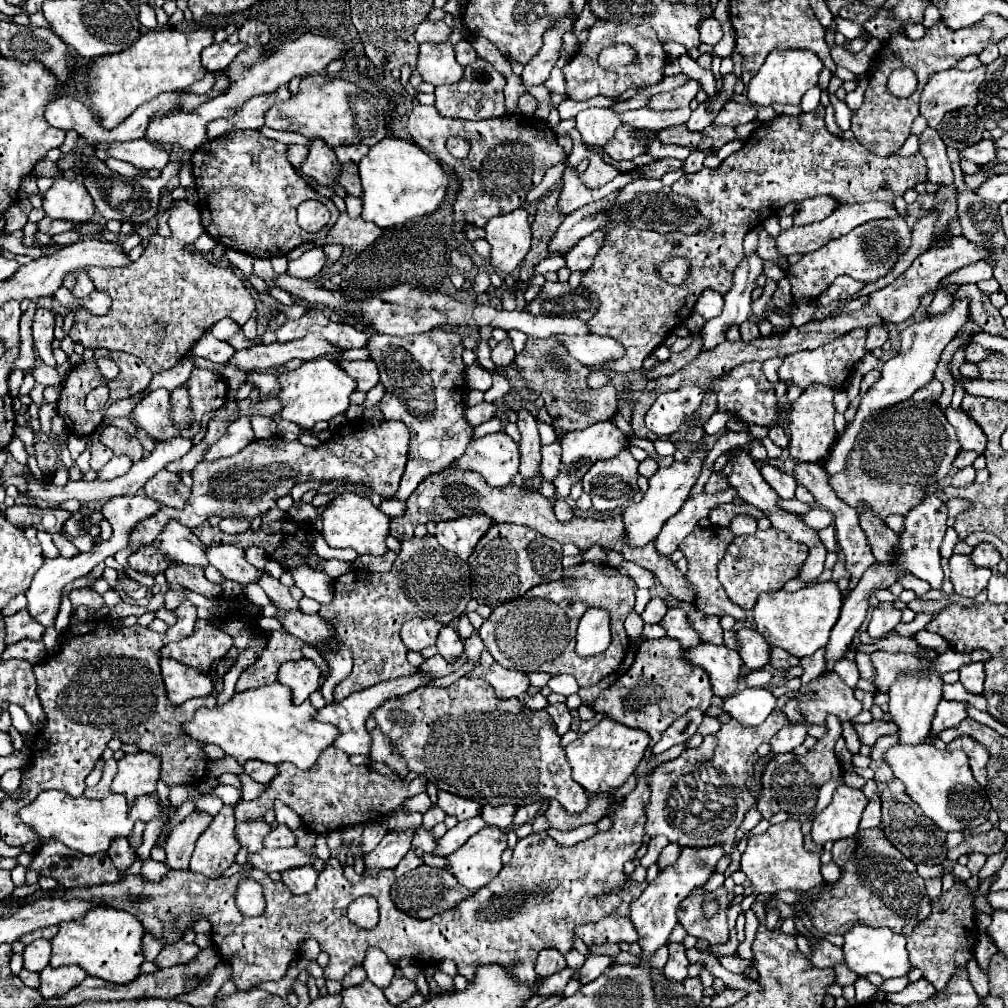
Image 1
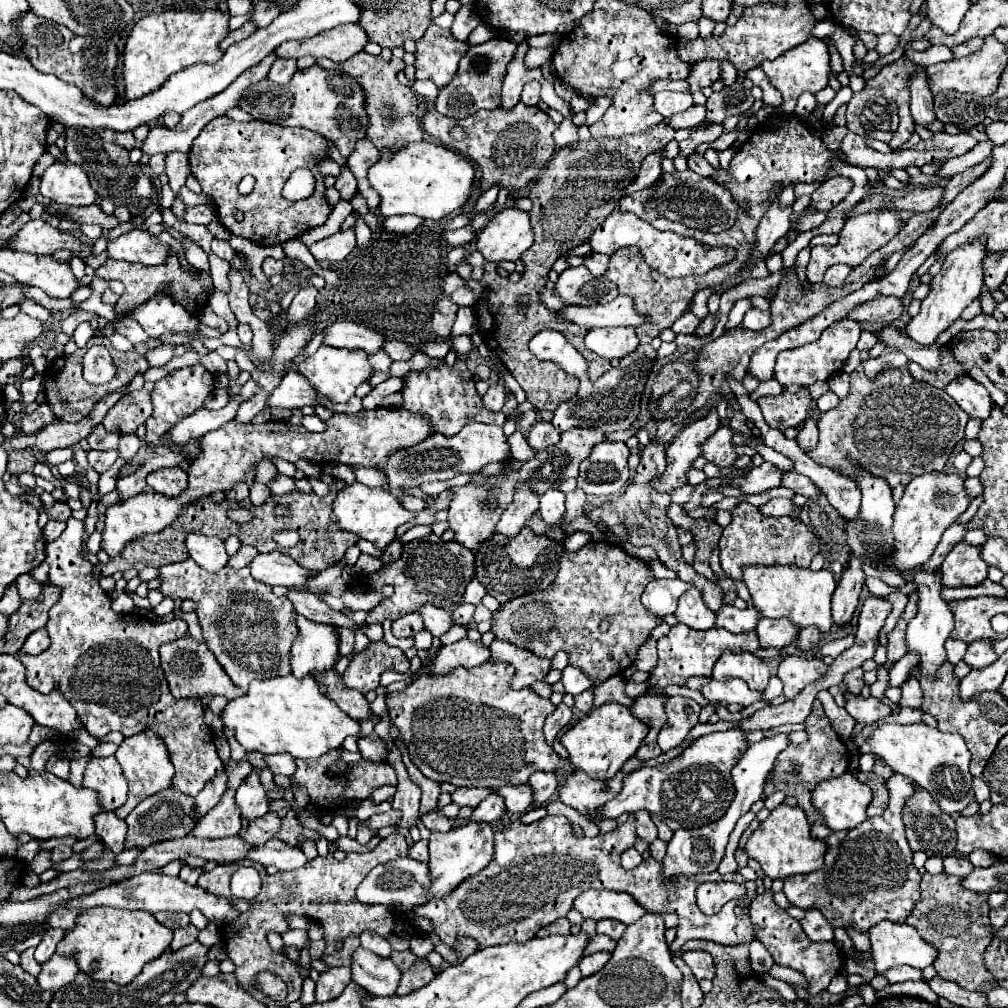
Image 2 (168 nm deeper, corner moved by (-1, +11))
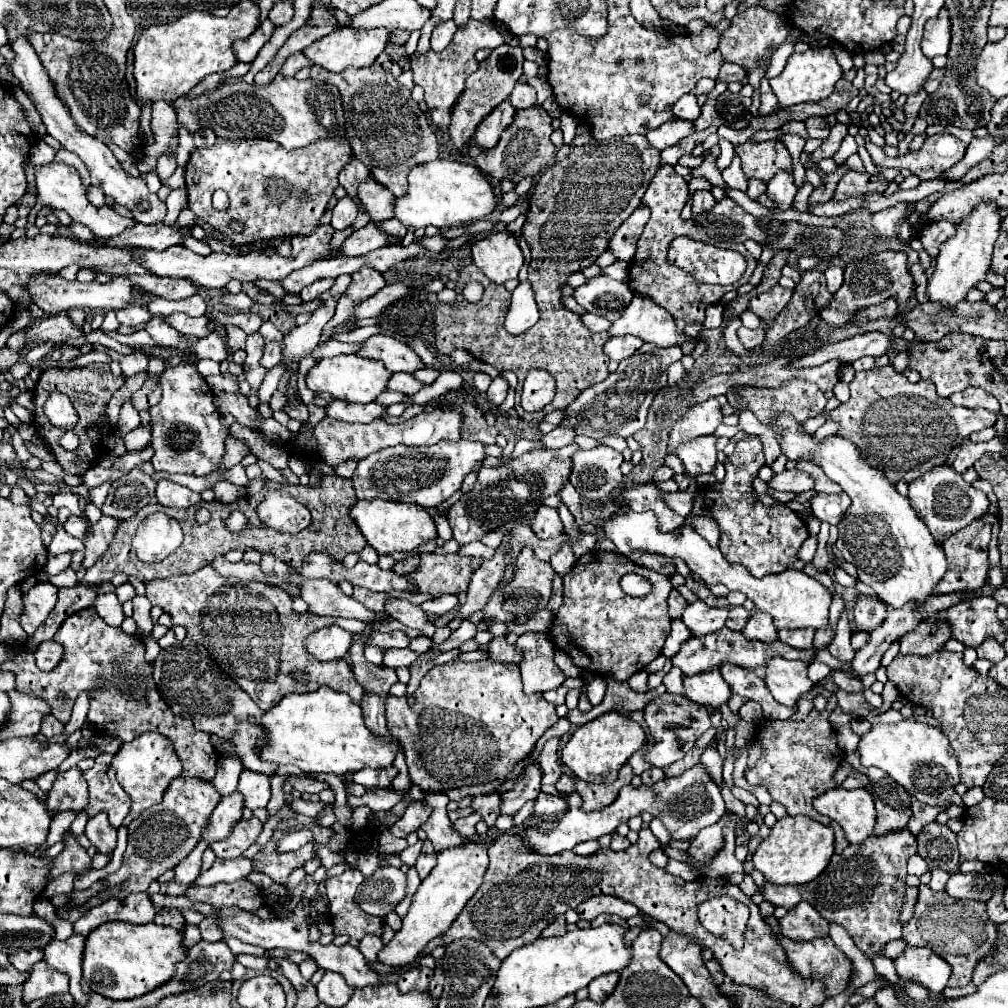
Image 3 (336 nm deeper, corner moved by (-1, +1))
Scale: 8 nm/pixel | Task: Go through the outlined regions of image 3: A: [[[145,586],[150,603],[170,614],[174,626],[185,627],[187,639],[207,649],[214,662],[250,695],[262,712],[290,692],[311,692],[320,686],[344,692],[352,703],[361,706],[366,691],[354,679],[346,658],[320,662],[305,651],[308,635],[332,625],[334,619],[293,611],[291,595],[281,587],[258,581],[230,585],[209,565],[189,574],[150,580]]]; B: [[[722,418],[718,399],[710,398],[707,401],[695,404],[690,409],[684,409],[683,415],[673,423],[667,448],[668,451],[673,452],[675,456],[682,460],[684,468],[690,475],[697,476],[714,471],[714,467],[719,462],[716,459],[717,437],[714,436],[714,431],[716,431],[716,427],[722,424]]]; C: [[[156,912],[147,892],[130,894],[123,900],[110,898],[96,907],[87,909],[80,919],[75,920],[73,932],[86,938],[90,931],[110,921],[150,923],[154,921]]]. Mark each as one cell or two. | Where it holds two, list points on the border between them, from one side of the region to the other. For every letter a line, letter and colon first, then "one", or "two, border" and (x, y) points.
A: one
B: two, border (713, 435), (707, 434), (688, 439), (672, 451)
C: one

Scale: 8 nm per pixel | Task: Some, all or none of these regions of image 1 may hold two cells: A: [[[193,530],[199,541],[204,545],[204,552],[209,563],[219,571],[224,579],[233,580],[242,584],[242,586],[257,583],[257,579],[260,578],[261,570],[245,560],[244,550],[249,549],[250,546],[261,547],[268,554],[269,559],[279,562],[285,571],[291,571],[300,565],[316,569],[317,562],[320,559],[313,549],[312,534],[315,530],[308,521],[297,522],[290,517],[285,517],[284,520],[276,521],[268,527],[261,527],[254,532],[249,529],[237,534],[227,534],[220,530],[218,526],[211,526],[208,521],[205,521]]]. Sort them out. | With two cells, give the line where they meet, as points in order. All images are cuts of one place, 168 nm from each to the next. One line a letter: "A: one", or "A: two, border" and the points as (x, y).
A: two, border (204, 546), (225, 543), (244, 549)

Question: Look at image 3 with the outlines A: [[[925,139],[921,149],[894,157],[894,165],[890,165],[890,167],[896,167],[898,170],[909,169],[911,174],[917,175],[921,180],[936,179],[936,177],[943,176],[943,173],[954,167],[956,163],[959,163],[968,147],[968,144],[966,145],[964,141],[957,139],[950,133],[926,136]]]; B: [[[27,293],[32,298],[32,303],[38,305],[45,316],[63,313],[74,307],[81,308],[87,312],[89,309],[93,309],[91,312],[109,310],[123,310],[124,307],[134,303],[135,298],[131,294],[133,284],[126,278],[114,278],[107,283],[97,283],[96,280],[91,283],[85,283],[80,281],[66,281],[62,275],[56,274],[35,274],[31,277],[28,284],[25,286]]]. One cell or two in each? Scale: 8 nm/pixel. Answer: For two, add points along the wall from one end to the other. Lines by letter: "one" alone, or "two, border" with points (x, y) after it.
A: one
B: one

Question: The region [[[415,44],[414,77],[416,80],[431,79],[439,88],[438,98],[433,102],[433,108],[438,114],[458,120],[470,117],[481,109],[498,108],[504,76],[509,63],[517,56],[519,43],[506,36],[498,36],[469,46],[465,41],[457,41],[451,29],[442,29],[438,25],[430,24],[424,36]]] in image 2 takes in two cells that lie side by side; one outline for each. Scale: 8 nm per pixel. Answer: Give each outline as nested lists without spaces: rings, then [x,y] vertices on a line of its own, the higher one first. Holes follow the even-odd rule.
[[[430,24],[415,44],[414,77],[416,80],[431,79],[439,89],[452,81],[460,59],[469,49],[469,43],[457,41],[451,29],[435,24]]]
[[[498,36],[484,43],[469,46],[468,52],[459,61],[452,81],[439,89],[438,98],[433,102],[433,108],[437,113],[458,120],[470,117],[481,109],[497,109],[504,76],[509,63],[517,56],[518,44],[506,36]]]

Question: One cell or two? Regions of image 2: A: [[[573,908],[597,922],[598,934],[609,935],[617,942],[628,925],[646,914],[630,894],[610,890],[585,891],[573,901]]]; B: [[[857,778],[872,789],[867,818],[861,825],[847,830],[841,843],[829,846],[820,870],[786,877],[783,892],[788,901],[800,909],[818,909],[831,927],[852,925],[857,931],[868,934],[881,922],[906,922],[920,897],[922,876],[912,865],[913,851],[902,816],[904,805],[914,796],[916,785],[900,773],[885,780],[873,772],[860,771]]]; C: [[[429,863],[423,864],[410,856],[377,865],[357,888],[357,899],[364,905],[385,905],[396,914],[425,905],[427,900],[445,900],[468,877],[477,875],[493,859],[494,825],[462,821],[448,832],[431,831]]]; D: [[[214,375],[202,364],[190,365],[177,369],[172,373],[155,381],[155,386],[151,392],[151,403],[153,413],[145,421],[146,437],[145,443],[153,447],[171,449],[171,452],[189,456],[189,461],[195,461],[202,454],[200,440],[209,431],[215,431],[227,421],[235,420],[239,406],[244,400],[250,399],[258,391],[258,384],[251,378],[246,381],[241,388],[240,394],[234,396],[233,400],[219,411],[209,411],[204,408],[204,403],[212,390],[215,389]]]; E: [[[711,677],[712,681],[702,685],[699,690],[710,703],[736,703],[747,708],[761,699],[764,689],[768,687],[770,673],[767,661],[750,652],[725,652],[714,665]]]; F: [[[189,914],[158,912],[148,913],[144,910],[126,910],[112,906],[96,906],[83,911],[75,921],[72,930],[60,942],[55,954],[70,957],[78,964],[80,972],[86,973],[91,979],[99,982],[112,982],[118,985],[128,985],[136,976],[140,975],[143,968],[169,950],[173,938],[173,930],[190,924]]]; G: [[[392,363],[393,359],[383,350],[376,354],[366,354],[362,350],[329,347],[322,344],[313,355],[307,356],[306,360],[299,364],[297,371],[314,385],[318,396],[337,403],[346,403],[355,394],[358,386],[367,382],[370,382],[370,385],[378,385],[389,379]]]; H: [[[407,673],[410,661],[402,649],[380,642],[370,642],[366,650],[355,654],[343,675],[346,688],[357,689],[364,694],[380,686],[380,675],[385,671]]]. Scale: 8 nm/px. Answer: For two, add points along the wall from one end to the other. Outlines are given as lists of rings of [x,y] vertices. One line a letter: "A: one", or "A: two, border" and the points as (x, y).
A: two, border (597, 922), (601, 918), (615, 918), (627, 925)
B: two, border (886, 780), (888, 791), (887, 804), (880, 814), (867, 818)
C: two, border (427, 864), (430, 880), (426, 889), (426, 896), (428, 898)
D: two, border (203, 408), (184, 416), (168, 432), (168, 436), (178, 443), (191, 437), (198, 438)
E: two, border (712, 678), (721, 680), (736, 676), (761, 694)
F: two, border (154, 914), (162, 924), (173, 929)
G: two, border (369, 354), (368, 362), (373, 369), (373, 374), (368, 379), (369, 381)
H: one

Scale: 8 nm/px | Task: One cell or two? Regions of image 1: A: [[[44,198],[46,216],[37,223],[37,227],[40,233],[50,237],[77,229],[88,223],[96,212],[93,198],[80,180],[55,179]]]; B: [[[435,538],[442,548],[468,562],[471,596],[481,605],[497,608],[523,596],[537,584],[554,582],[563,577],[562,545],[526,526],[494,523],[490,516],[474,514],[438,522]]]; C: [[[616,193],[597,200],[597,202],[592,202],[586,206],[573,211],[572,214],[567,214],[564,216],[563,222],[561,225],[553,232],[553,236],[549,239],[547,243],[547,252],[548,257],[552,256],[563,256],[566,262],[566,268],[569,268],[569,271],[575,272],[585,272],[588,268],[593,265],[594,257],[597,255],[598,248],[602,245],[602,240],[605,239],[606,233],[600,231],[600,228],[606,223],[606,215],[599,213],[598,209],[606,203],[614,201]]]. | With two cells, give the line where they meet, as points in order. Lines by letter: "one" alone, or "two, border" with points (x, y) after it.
A: two, border (46, 215), (52, 219), (58, 218), (72, 221), (77, 226)
B: two, border (493, 523), (476, 542), (466, 561)
C: two, border (599, 229), (597, 228), (581, 237), (564, 254), (564, 257)

